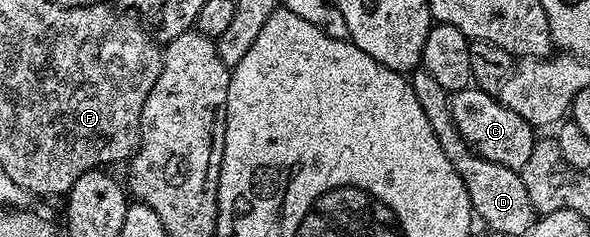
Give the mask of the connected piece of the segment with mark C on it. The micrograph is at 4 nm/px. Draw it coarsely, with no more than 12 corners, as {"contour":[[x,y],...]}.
{"contour":[[451,95],[457,135],[480,157],[520,171],[537,131],[499,97]]}

